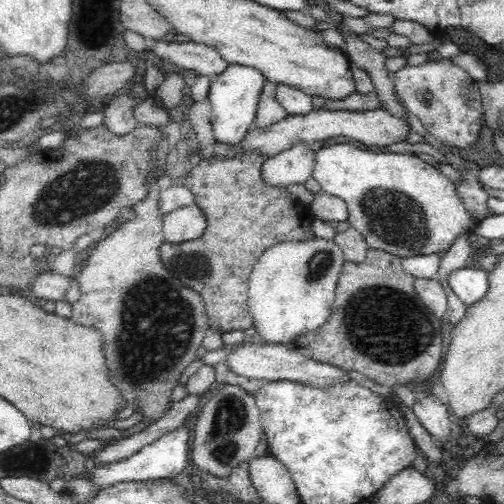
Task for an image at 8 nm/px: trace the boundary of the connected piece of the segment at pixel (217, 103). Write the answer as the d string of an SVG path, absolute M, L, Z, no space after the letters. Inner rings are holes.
M228 63L227 70L213 78L208 94L211 109L211 123L214 127L216 144L220 147L236 147L245 139L257 115L261 92L267 82L256 68L239 67Z

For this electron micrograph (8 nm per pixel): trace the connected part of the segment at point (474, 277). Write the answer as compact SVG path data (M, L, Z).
M459 268L453 270L448 277L450 288L467 307L475 305L485 298L489 290L489 276L482 268Z

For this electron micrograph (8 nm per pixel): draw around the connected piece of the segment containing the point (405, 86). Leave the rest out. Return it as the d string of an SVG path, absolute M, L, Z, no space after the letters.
M447 59L428 61L421 66L406 66L391 73L390 78L406 108L446 147L461 150L478 140L484 122L481 93L478 82L461 66Z

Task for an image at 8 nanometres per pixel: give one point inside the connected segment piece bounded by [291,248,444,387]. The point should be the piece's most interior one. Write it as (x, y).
(378, 326)

